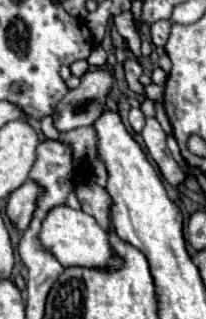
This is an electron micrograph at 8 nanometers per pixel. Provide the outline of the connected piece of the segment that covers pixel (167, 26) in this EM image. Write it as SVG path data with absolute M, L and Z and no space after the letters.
M155 22L151 24L151 40L155 46L165 46L167 38L169 38L169 30L171 30L171 22Z

